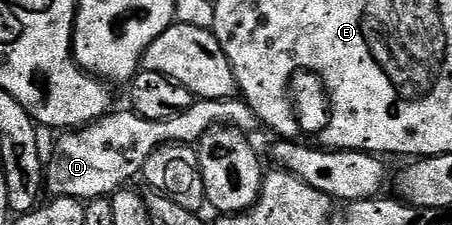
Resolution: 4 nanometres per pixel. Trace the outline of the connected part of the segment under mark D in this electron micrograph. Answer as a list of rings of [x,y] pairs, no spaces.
[[[243,99],[226,101],[193,100],[190,107],[173,112],[171,117],[155,121],[142,119],[135,111],[113,111],[75,131],[68,131],[56,145],[52,161],[46,165],[46,189],[52,197],[75,197],[82,202],[95,197],[111,197],[117,189],[127,186],[131,177],[141,176],[146,159],[164,145],[195,146],[208,129],[228,125],[249,135],[261,128],[260,120]]]

